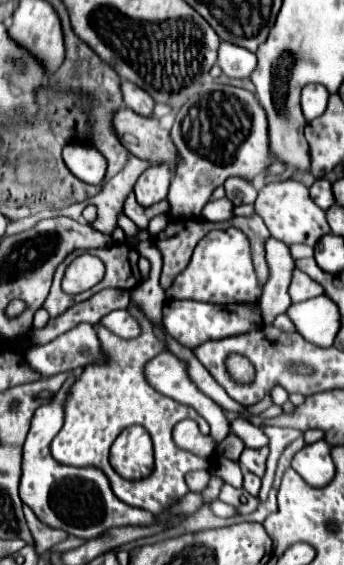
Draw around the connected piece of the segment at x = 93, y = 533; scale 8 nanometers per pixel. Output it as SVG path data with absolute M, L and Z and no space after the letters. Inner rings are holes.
M70 379L50 403L40 405L32 417L32 427L24 443L24 459L22 459L22 479L20 479L22 501L48 527L62 529L68 535L78 535L85 540L102 535L110 527L152 525L154 523L152 513L144 513L142 509L132 509L132 505L124 505L122 501L116 501L116 495L112 493L108 485L108 477L104 477L104 473L92 467L60 465L52 457L48 445L52 443L52 437L62 429L62 415L64 415L62 405L72 381L74 379Z

